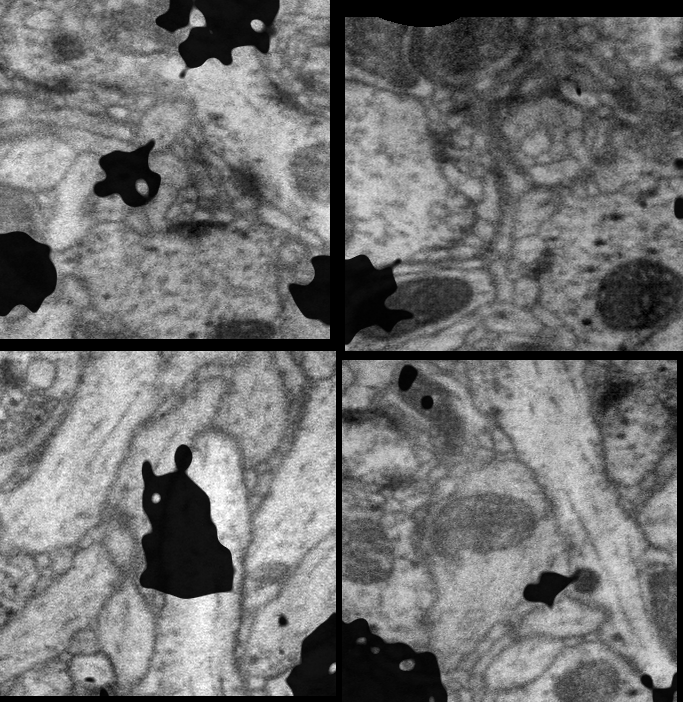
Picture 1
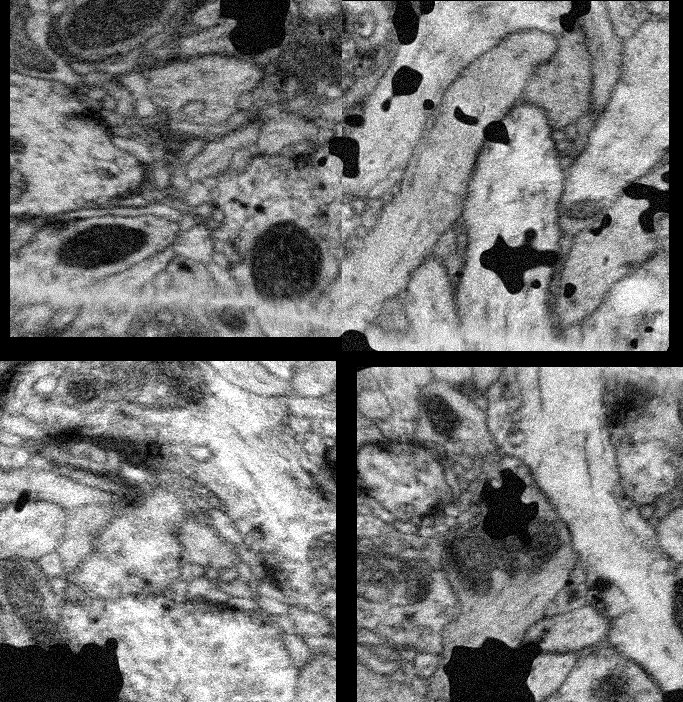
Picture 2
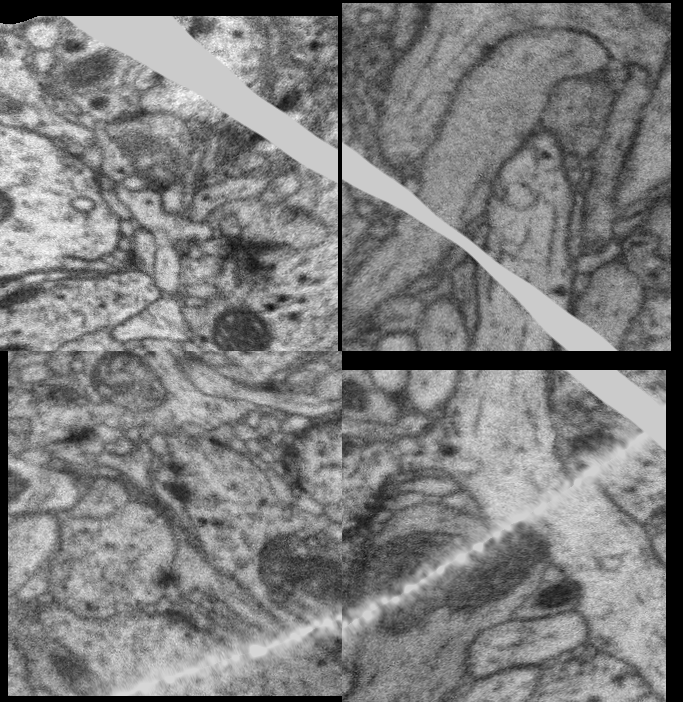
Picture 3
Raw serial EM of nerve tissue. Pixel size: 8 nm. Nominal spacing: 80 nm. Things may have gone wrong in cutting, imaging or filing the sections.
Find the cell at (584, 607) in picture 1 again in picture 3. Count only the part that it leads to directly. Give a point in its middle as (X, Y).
(522, 642)

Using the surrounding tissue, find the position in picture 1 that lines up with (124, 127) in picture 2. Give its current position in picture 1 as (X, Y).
(469, 161)

